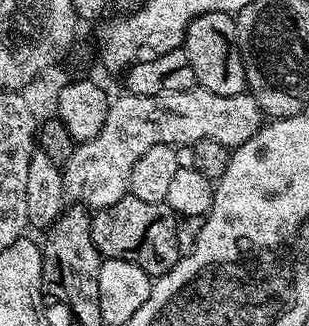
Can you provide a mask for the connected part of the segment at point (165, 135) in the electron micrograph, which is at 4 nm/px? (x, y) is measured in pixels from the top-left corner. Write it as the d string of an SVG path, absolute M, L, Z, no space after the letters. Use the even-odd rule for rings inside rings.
M195 88L164 96L136 96L129 92L123 95L111 101L104 128L92 140L77 143L62 170L67 195L91 211L103 210L127 197L136 160L156 144L177 148L207 138L233 148L252 140L264 125L260 104L249 92L240 96L216 96L216 92Z

